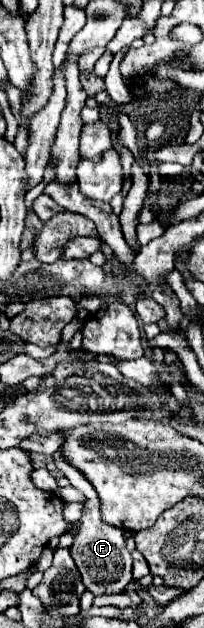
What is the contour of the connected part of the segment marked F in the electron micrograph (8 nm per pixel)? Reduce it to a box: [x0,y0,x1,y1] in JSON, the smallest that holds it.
[52,449,132,595]

